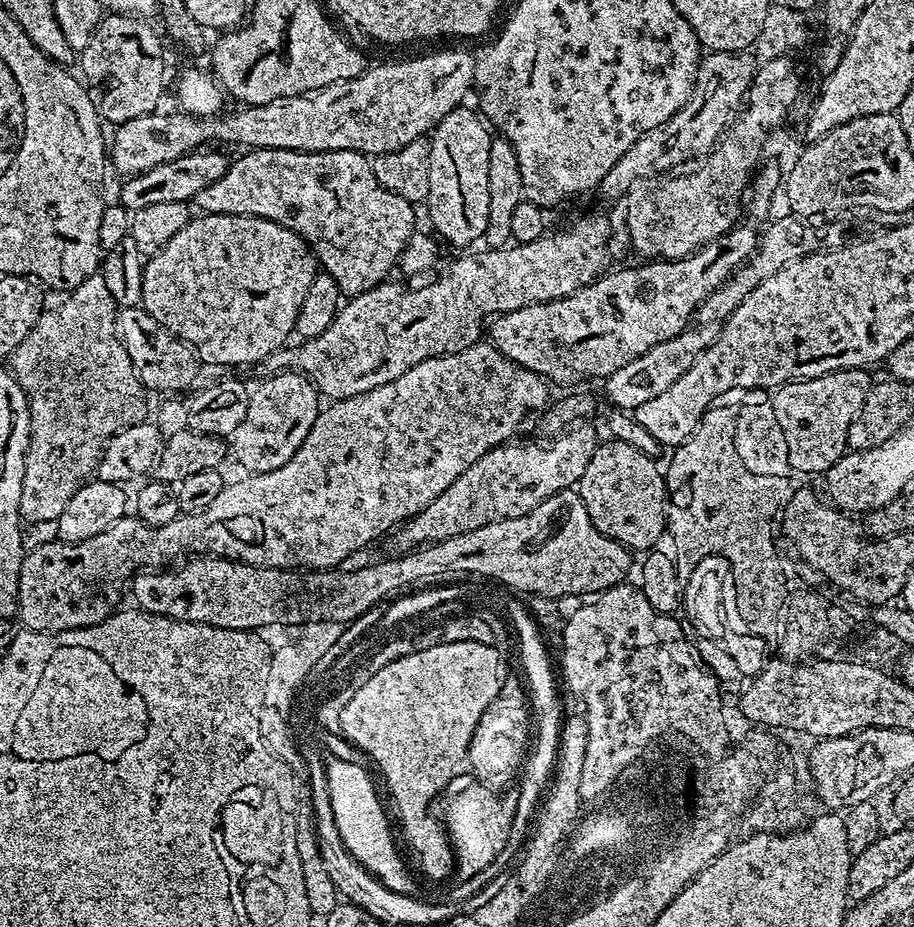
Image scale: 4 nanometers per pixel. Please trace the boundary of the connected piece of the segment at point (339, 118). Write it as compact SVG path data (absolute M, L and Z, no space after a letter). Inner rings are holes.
M432 52L429 56L416 56L413 60L400 60L397 64L380 64L377 68L369 67L358 78L350 78L349 80L339 80L337 84L332 84L329 88L322 88L319 92L305 94L302 96L294 96L291 100L275 100L274 102L266 102L265 104L250 104L241 107L241 112L228 112L218 116L190 116L187 114L175 114L176 116L163 116L163 111L157 110L150 116L142 118L130 118L130 122L115 125L113 134L110 136L110 164L121 172L121 177L127 178L137 176L146 170L150 170L154 166L162 166L162 162L170 162L174 158L184 156L188 152L194 152L203 149L205 146L212 146L217 140L220 144L245 144L245 149L253 148L289 148L295 152L337 152L338 150L350 150L351 152L362 152L369 157L381 156L384 152L393 152L402 146L406 146L410 142L427 137L432 129L436 127L436 123L442 118L446 118L446 114L450 114L455 108L461 107L465 103L464 95L467 94L468 88L473 87L474 77L476 74L476 60L468 52Z

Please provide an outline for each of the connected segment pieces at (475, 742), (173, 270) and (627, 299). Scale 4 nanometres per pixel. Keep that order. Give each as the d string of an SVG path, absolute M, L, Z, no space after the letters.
M505 679L501 683L500 695L492 699L490 706L486 706L468 743L466 764L471 775L475 776L478 782L482 782L482 786L493 790L504 790L500 788L506 787L512 779L517 779L530 748L529 697L521 685L520 688L512 680Z
M200 214L197 217L197 220L196 217L189 219L188 224L182 226L182 230L178 230L178 234L174 234L174 238L170 238L170 242L166 242L166 246L162 246L158 251L147 257L144 264L144 273L142 274L140 304L144 311L150 314L150 318L154 318L154 322L158 322L170 334L177 336L179 340L185 340L191 346L193 352L196 353L197 361L201 365L256 364L259 360L260 363L267 361L268 357L281 351L287 345L284 343L287 342L288 335L291 337L295 333L298 310L302 310L302 302L306 302L306 290L310 290L310 282L314 282L314 278L318 275L318 261L304 239L269 220L263 220L257 216L210 216Z
M737 226L729 230L725 236L719 236L717 240L711 240L705 244L703 248L695 251L690 256L685 256L683 260L662 260L657 259L655 262L644 262L641 268L620 268L617 272L609 271L607 274L601 276L599 280L593 281L584 288L580 288L572 296L567 296L562 301L552 301L550 303L536 303L528 307L519 308L516 311L501 313L495 317L488 326L490 330L489 343L503 354L508 360L514 361L520 368L524 368L542 378L553 385L560 384L568 386L584 381L586 378L599 378L604 380L608 376L613 375L616 370L621 370L622 366L627 363L634 362L640 355L646 354L654 346L659 343L666 342L667 339L672 339L683 330L689 327L690 321L688 319L697 315L698 309L704 303L704 299L710 294L717 292L720 287L726 283L733 274L741 268L746 261L751 260L753 254L756 253L756 246L758 243L758 232L752 228L743 228Z

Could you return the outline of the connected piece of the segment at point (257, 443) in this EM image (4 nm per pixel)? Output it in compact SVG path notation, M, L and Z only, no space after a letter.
M280 370L264 380L247 397L246 414L230 438L230 452L248 474L278 470L294 458L310 426L322 411L322 400L307 376L296 370Z

